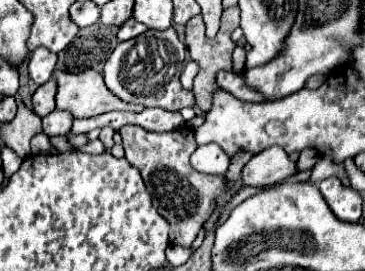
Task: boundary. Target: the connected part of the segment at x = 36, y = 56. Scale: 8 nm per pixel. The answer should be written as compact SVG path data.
M40 47L40 49L36 49L36 51L30 53L28 75L30 75L30 79L36 85L44 85L52 77L54 65L56 65L56 55L52 51Z

